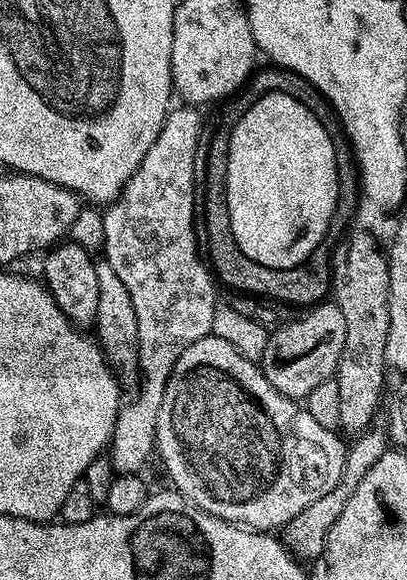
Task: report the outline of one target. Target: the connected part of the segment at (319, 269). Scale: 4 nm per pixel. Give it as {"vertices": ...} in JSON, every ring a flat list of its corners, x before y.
{"vertices":[[219,151,219,153,210,153,207,155,207,157,204,157,204,165,206,161,206,190,201,190,200,193,200,225,202,228,202,225,204,228,206,228,206,237,204,233,204,249,205,252,208,254,208,265,209,268,212,270,213,276,217,278,219,282,222,281,224,284,227,285,230,289,239,289,242,293,251,293,254,297,267,297,270,301,287,301,290,305,306,305,302,307,313,307,319,303,325,302,327,300,328,294,331,292,332,289,332,253,329,248,326,247,319,247,318,248,318,257,309,257,308,260,302,262,301,265,297,265,296,267,292,267,292,270,294,270,294,273,283,273,282,271,280,273,270,273,272,267,264,267,260,263,256,263,252,259,248,259,244,255,244,251,240,251,240,247,236,243,236,235,232,235,232,227,230,226,230,216,228,215,228,195,226,194,226,176,228,175,228,155,225,151]]}

